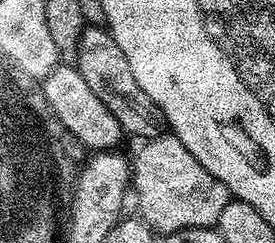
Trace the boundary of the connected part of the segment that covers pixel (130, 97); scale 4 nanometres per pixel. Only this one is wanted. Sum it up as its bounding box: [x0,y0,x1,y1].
[74,25,165,140]

